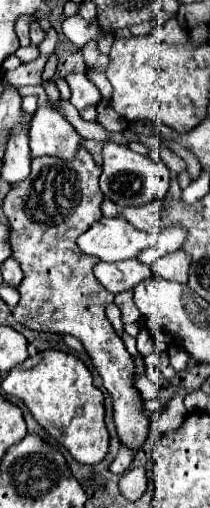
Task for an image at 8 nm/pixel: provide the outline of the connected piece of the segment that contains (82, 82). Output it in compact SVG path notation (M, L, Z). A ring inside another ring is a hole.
M68 74L66 82L68 82L70 90L72 90L70 102L78 110L86 110L90 106L98 106L100 104L100 100L102 100L100 90L88 80L86 74Z

